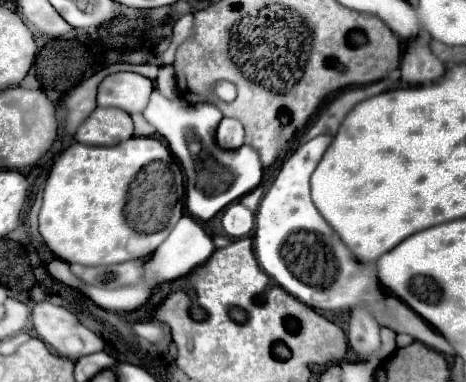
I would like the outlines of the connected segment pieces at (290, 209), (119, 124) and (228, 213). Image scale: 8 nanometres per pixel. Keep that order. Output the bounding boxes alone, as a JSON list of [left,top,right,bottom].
[[254,136,382,318],[74,108,132,146],[222,202,254,238]]

